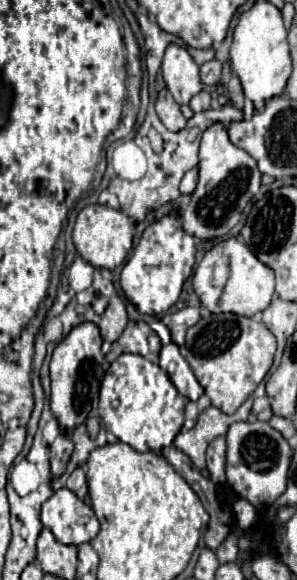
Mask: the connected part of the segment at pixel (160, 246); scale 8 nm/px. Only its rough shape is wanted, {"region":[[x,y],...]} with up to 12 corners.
{"region":[[176,216],[150,224],[120,274],[142,314],[168,312],[194,268]]}

